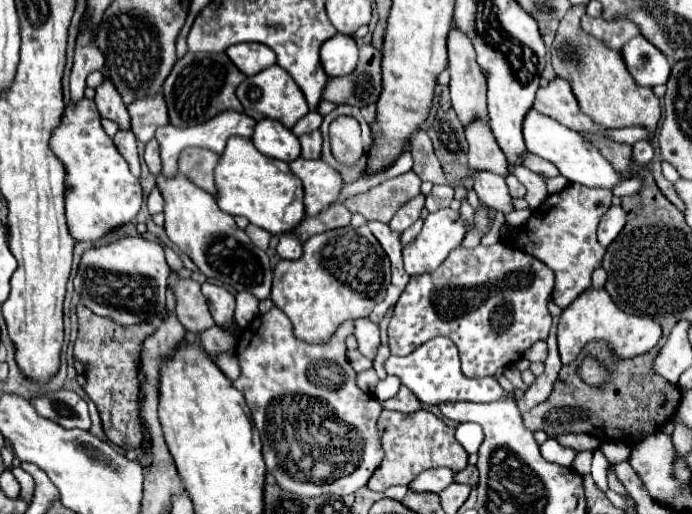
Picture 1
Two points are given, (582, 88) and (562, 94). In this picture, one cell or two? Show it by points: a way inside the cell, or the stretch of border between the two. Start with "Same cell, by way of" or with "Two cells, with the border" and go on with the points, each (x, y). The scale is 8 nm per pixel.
Two cells, with the border (556, 77), (561, 77), (568, 81), (572, 88), (572, 93), (576, 96), (580, 111), (585, 116), (591, 117), (592, 121), (605, 131)

